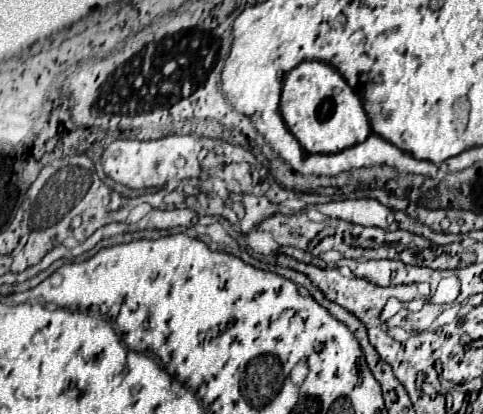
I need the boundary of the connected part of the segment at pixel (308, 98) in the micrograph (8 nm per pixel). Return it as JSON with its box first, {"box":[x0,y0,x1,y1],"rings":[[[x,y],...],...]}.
{"box":[280,60,372,154],"rings":[[[306,60],[288,72],[282,88],[280,112],[284,124],[308,154],[342,152],[364,142],[372,132],[360,96],[346,84],[338,70],[318,60]]]}

